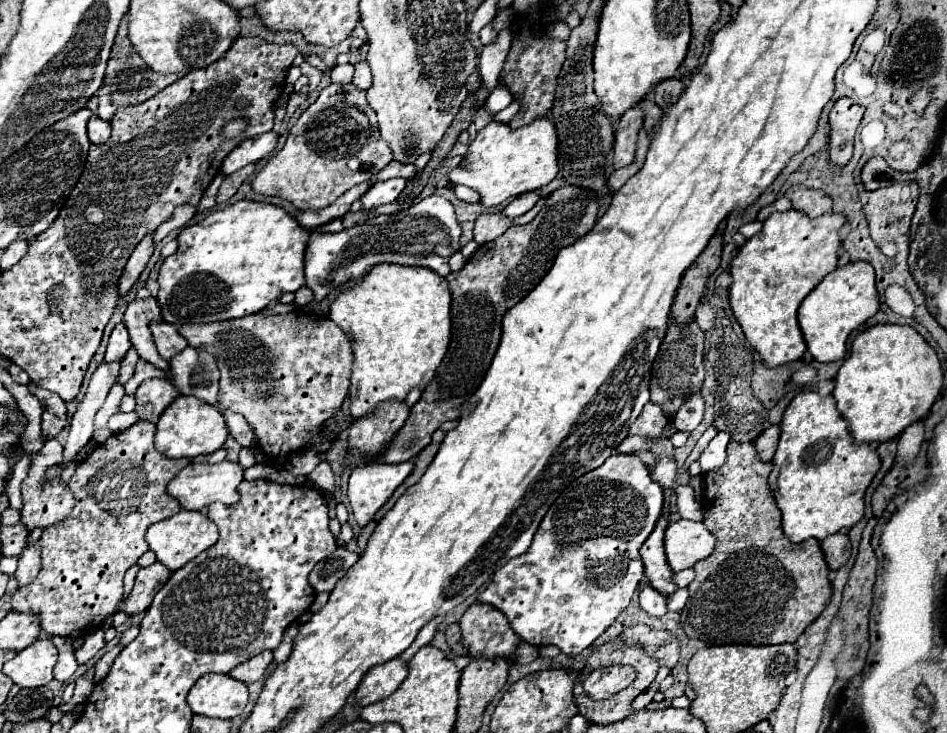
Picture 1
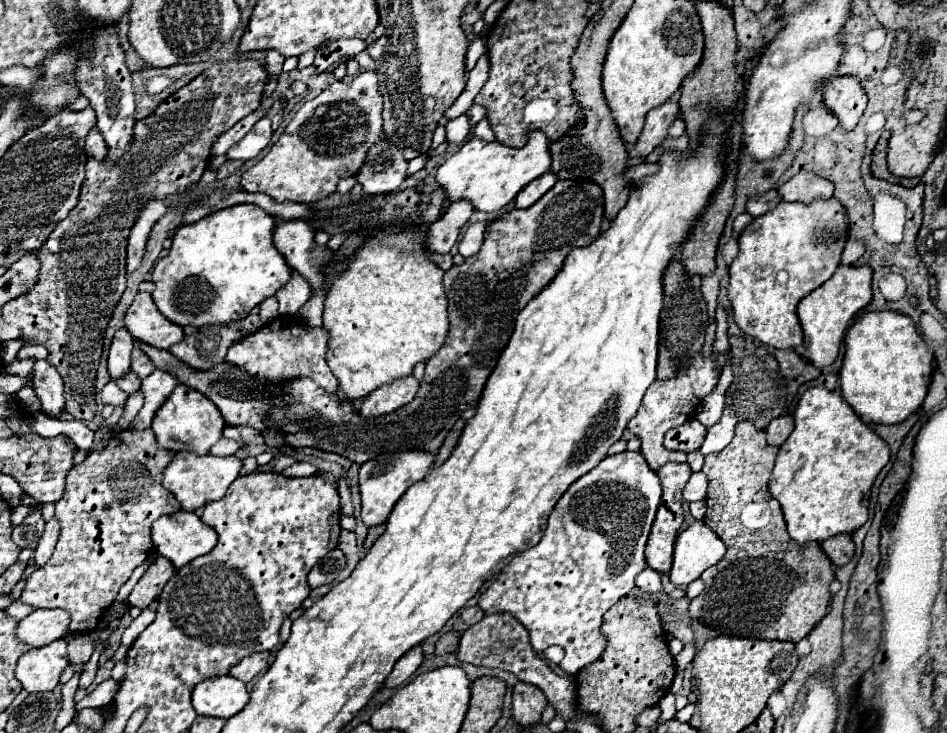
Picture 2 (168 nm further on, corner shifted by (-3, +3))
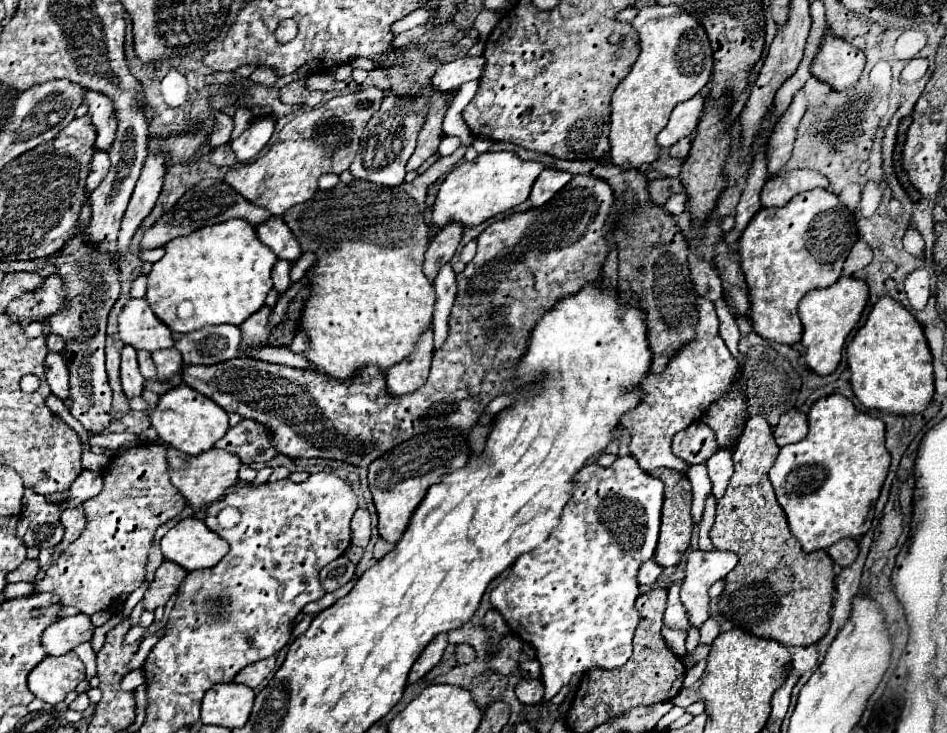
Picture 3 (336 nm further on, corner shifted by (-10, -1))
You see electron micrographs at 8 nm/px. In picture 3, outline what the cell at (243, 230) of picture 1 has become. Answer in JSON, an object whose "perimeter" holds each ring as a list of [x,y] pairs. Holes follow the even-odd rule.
{"perimeter":[[[243,218],[227,220],[223,224],[207,226],[195,234],[175,238],[165,246],[165,256],[153,264],[147,280],[147,300],[159,320],[163,320],[173,332],[193,332],[207,324],[243,324],[251,314],[255,314],[273,288],[271,270],[277,256],[257,238],[257,230]]]}

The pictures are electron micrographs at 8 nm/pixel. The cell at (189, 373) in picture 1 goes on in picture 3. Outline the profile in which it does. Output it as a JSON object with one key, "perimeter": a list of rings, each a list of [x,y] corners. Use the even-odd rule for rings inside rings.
{"perimeter":[[[205,326],[185,334],[175,348],[181,352],[185,364],[219,364],[239,356],[243,332],[239,326]]]}

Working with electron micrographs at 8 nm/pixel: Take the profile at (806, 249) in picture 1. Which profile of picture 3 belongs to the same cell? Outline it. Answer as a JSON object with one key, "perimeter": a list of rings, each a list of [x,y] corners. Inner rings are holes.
{"perimeter":[[[809,190],[799,196],[795,196],[787,206],[783,208],[761,208],[749,226],[745,228],[743,236],[739,238],[739,260],[741,260],[741,272],[745,276],[747,288],[749,288],[749,320],[753,330],[771,342],[795,346],[799,344],[803,336],[803,326],[797,316],[797,304],[799,300],[815,288],[827,288],[835,284],[841,276],[843,262],[847,258],[847,252],[851,244],[855,242],[855,234],[849,230],[843,230],[843,222],[853,222],[849,218],[851,212],[841,204],[841,200],[829,192],[829,190]]]}

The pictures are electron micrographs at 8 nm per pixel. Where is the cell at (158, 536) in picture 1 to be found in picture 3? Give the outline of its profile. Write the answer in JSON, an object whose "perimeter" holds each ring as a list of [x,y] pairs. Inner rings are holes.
{"perimeter":[[[185,518],[177,522],[161,538],[161,552],[165,560],[183,566],[187,572],[215,566],[227,554],[227,550],[227,540],[219,538],[197,518]]]}

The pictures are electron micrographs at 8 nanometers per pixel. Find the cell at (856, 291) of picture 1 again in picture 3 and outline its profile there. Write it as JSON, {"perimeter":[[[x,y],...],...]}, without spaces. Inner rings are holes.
{"perimeter":[[[841,276],[833,286],[813,290],[799,302],[799,318],[803,322],[801,346],[805,352],[805,362],[813,372],[827,376],[839,366],[845,338],[857,326],[867,302],[869,302],[867,282],[853,276]]]}

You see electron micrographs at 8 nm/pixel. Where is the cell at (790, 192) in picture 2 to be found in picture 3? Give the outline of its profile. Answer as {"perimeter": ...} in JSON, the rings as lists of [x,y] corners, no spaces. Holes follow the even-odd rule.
{"perimeter":[[[791,170],[765,182],[761,190],[761,204],[785,206],[787,202],[791,202],[793,196],[813,188],[829,188],[829,180],[815,170]]]}

